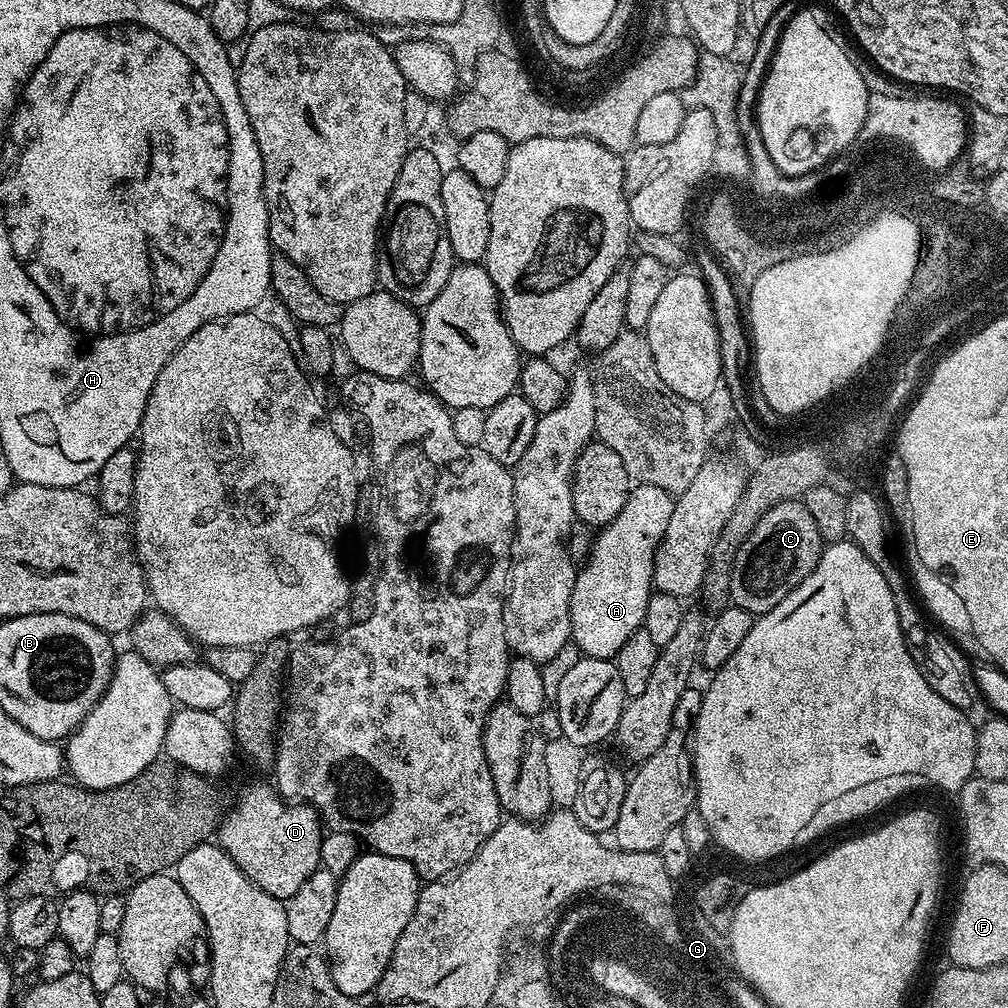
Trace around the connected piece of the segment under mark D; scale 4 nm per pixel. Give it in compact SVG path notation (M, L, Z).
M271 783L252 784L221 819L218 843L254 886L287 902L320 868L320 828L320 816L308 804L285 800Z

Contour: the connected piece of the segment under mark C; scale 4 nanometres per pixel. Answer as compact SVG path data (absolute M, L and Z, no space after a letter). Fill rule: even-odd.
M790 499L774 505L758 518L733 560L728 592L731 603L753 614L769 612L812 573L825 547L803 502Z

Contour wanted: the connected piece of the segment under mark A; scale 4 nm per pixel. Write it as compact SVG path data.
M636 484L629 491L626 506L610 523L595 533L592 549L588 559L579 565L574 582L574 590L570 598L570 622L572 623L571 643L580 649L584 656L593 656L603 660L612 660L622 650L626 638L644 626L648 599L654 591L652 571L656 547L666 534L666 526L670 523L670 514L674 514L676 505L673 493L662 490L658 486Z

